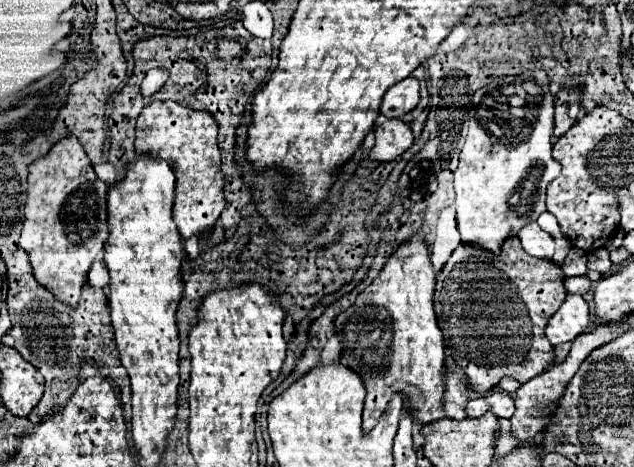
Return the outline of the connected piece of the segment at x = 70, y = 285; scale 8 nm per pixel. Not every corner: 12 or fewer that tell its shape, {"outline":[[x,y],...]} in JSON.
{"outline":[[74,135],[28,167],[20,247],[68,305],[104,251],[106,183]]}

